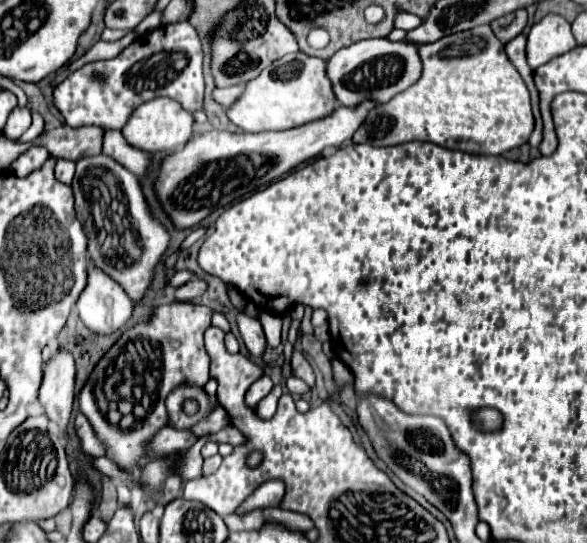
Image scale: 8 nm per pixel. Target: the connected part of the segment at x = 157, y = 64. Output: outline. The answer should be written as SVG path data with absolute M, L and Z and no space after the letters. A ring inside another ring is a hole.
M172 23L172 25L162 25L154 31L148 31L140 37L136 37L118 57L108 59L108 61L94 61L94 63L86 63L84 67L76 69L74 73L70 73L54 91L54 103L60 109L60 113L64 115L66 125L70 127L82 127L82 125L100 125L104 129L122 129L126 125L126 119L130 117L130 113L156 97L170 97L174 101L178 101L180 105L186 105L186 109L190 113L200 111L202 103L204 103L204 77L202 77L202 43L198 37L198 31L188 23ZM94 73L102 75L102 81L94 81Z

